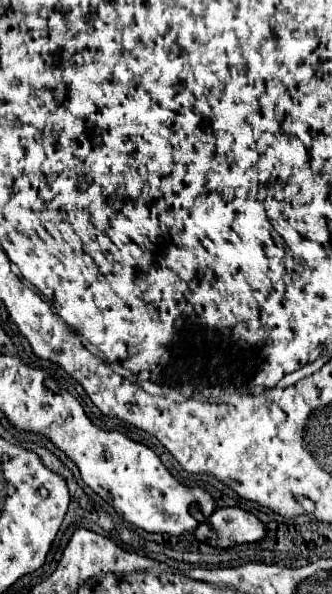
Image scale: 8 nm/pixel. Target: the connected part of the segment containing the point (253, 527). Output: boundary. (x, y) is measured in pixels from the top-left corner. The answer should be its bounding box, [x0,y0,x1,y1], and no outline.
[197,507,269,547]

